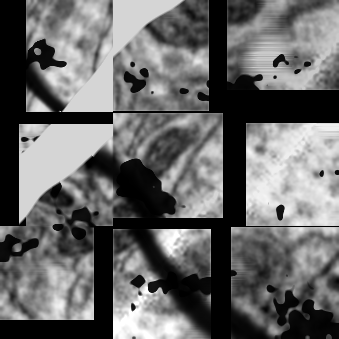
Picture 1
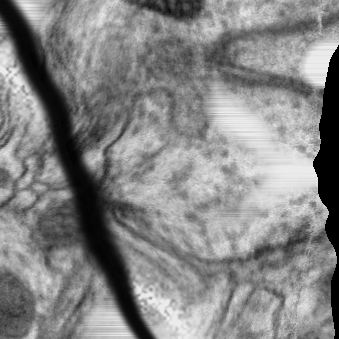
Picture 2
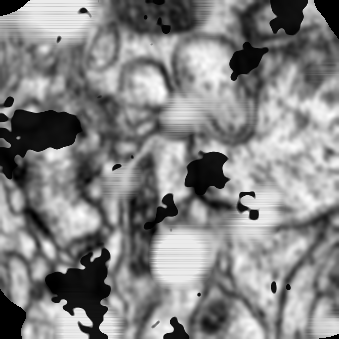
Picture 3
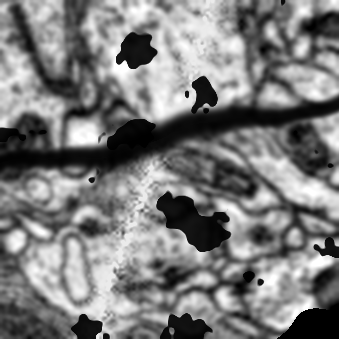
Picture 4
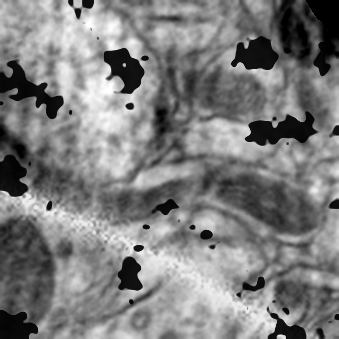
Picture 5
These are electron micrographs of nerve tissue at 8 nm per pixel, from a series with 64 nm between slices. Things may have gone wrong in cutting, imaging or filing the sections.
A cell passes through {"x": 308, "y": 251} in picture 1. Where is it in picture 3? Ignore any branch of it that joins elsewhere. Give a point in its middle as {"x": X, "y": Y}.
{"x": 293, "y": 318}

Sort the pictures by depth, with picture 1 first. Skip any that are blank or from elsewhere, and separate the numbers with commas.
1, 5, 2, 4, 3

